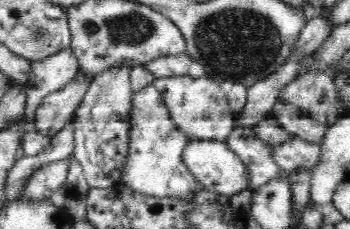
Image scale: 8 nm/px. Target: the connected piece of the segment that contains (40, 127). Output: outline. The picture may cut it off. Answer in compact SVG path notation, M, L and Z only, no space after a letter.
M79 70L69 84L47 96L37 112L35 130L55 136L71 125L73 120L76 120L75 114L87 96L91 82L92 78Z

